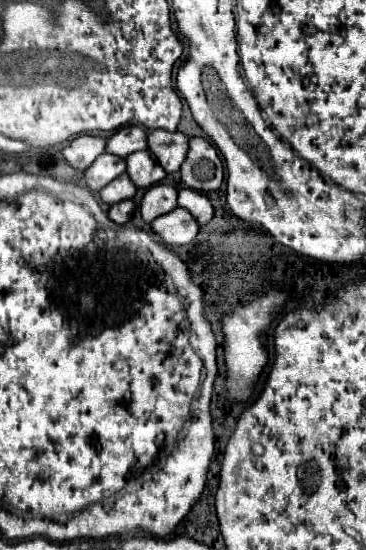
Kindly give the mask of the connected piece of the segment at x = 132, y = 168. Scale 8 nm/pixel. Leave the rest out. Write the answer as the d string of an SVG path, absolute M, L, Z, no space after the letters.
M146 150L134 152L126 158L126 174L136 184L136 188L150 188L162 182L162 178L166 176L162 168L158 168L154 156L150 156L150 152Z

